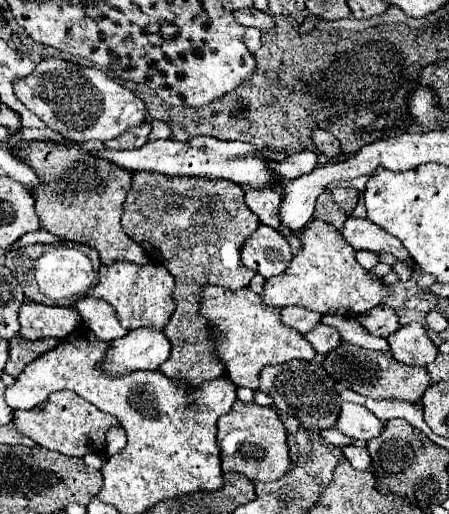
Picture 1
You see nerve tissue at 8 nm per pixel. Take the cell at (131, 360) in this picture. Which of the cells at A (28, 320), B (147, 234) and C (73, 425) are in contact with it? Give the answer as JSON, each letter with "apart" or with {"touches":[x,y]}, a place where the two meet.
{"A":"apart","B":{"touches":[170,349]},"C":"apart"}

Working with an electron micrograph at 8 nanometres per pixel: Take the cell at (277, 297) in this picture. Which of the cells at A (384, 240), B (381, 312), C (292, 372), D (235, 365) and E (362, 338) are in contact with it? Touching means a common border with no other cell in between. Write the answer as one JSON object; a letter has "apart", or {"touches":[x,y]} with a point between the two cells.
{"A":{"touches":[348,242]},"B":{"touches":[370,309]},"C":"apart","D":{"touches":[268,306]},"E":{"touches":[339,315]}}

